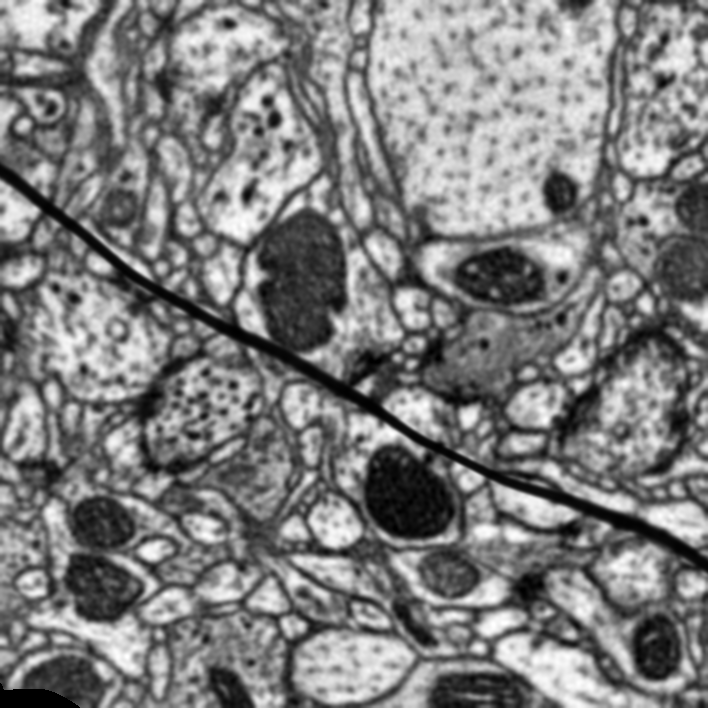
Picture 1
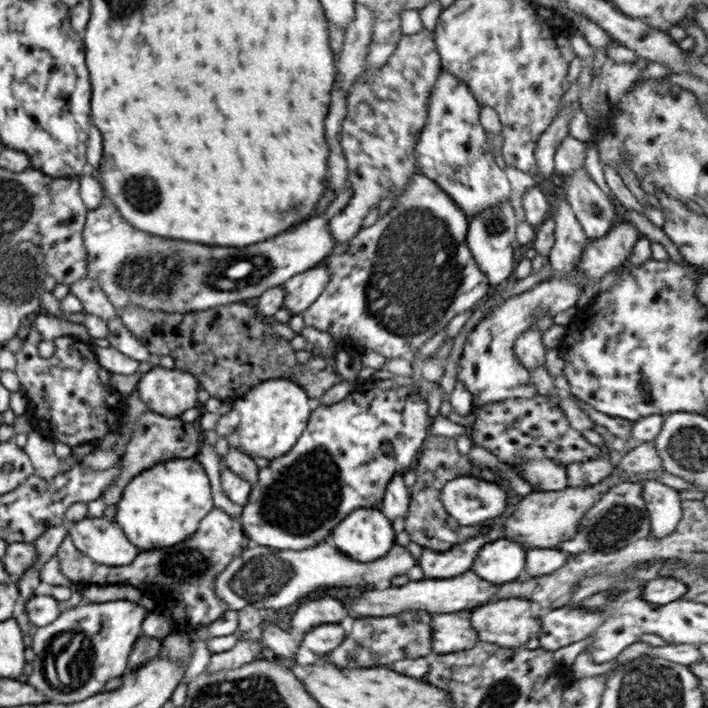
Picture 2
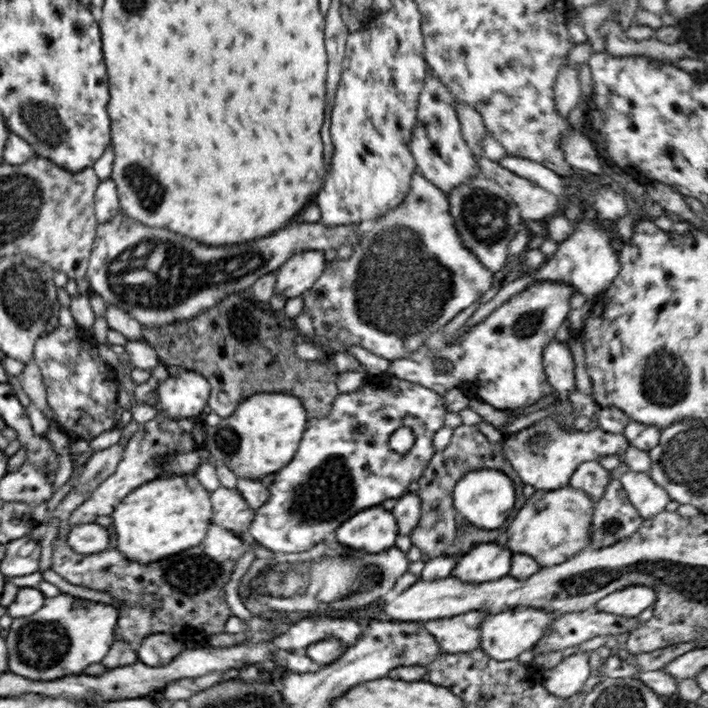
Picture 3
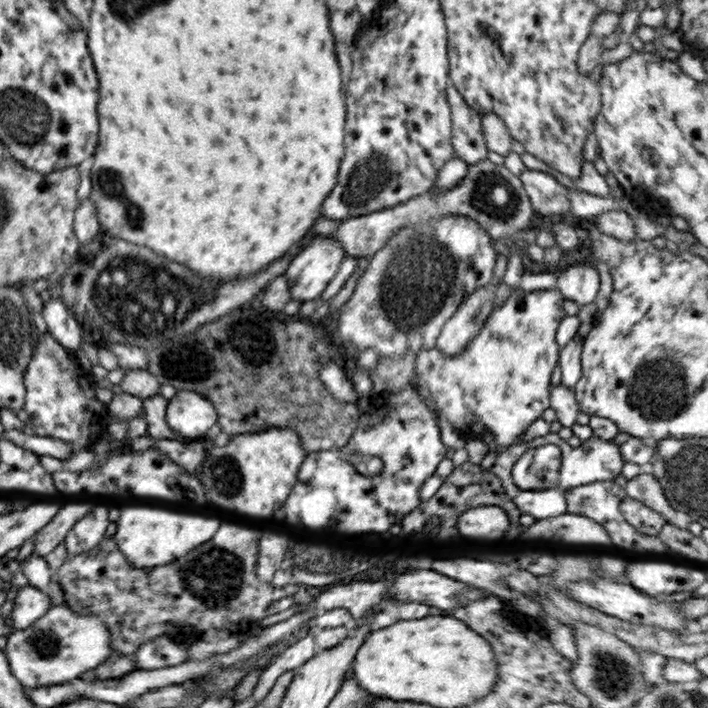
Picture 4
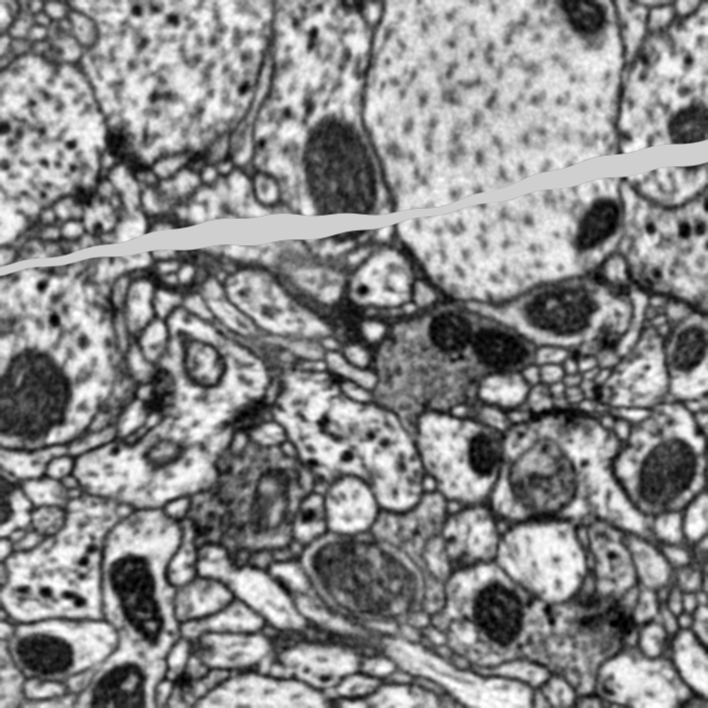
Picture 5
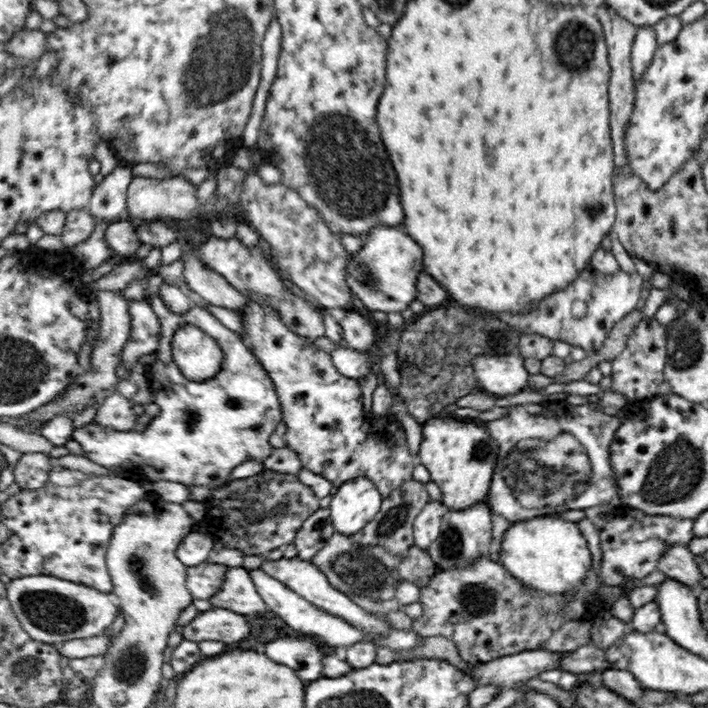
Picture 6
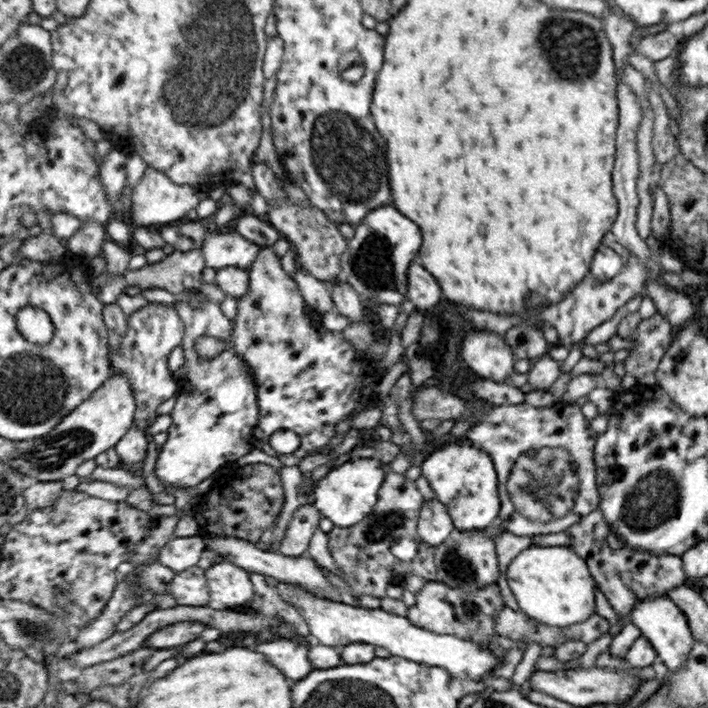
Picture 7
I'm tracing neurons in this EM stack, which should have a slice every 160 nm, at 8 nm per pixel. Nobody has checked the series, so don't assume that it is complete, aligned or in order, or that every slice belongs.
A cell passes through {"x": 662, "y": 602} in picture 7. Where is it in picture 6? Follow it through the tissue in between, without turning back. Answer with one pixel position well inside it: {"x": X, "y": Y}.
{"x": 677, "y": 605}

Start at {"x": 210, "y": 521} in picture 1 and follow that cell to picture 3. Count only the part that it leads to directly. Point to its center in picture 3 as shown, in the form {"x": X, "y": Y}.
{"x": 488, "y": 562}

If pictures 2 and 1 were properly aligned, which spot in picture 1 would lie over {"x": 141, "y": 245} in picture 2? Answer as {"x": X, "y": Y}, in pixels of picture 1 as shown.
{"x": 562, "y": 248}

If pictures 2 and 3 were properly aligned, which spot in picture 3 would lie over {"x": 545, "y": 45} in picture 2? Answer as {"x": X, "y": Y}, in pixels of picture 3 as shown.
{"x": 525, "y": 27}

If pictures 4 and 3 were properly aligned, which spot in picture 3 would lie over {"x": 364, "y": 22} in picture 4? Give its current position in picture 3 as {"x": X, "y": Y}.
{"x": 347, "y": 13}

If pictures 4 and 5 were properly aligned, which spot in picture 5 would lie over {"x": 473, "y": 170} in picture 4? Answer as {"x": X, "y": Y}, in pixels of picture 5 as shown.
{"x": 239, "y": 183}

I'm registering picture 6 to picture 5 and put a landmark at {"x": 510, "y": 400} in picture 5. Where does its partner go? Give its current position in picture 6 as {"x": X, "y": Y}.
{"x": 516, "y": 394}

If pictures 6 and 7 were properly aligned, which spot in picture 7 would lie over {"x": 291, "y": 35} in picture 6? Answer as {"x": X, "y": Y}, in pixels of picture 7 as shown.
{"x": 284, "y": 51}

